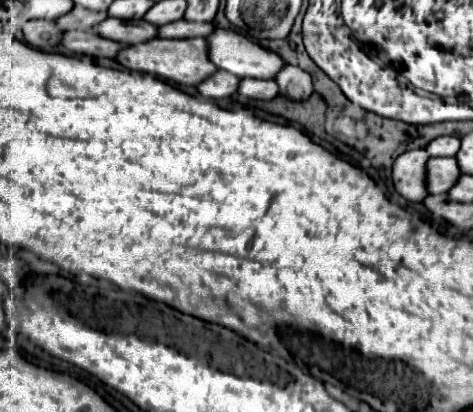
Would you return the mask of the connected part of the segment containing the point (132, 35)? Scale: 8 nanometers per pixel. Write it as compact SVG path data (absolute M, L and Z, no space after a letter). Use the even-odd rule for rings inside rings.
M104 19L98 27L96 33L102 37L108 37L112 41L120 41L124 45L136 45L136 43L146 43L152 41L158 35L158 27L140 19L140 21L122 21L122 19Z

